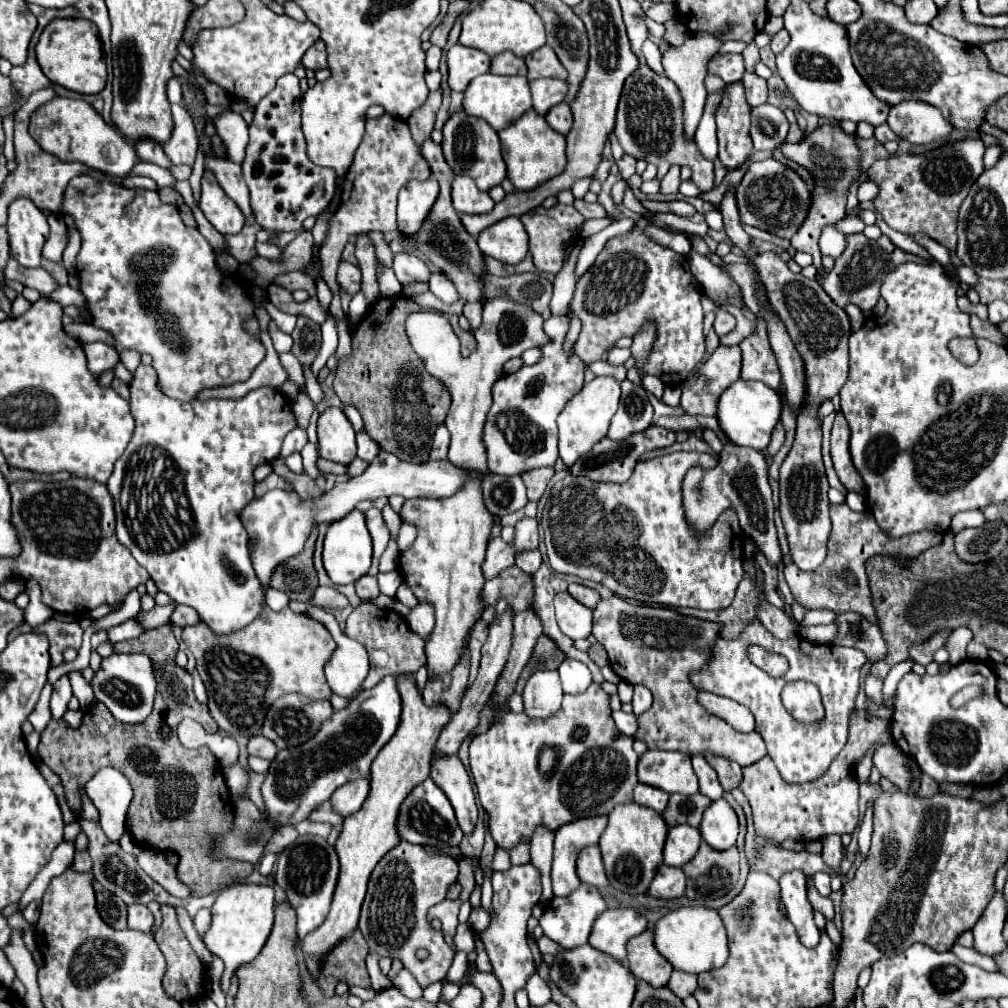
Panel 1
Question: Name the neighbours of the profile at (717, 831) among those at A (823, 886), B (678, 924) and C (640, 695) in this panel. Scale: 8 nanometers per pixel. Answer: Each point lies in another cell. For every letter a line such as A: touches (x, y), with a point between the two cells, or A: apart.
A: apart
B: apart
C: apart

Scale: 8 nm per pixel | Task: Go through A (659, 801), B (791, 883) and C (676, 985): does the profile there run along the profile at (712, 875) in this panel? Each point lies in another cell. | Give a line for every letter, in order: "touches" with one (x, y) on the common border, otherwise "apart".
A: apart
B: apart
C: apart

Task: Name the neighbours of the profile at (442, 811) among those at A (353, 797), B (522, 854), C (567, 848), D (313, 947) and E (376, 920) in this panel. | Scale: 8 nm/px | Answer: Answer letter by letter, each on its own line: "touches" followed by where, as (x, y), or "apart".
A: apart
B: apart
C: apart
D: touches (399, 808)
E: touches (412, 843)

